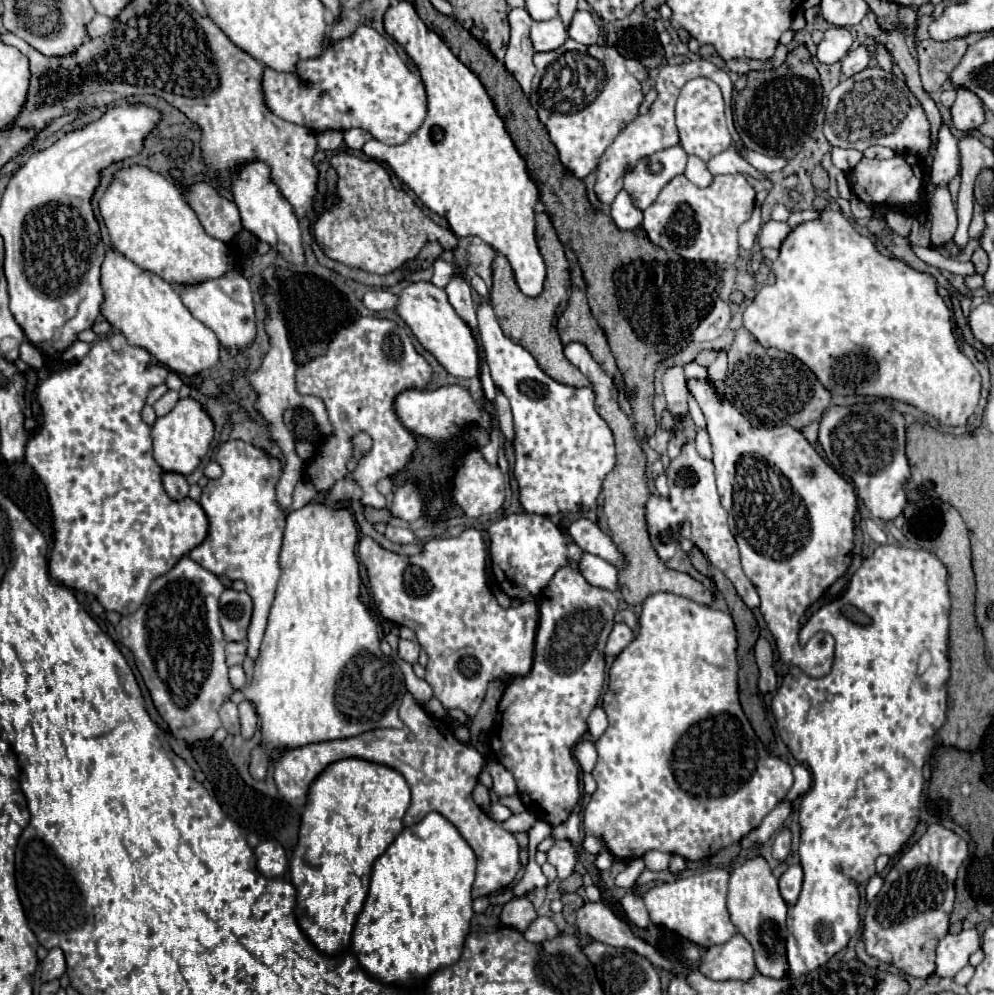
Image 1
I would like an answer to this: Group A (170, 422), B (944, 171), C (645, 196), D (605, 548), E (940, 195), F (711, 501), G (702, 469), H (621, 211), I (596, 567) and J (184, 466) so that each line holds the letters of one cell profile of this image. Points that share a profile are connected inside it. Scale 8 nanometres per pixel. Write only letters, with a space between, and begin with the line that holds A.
A J
B
C
D
E
F G
H
I

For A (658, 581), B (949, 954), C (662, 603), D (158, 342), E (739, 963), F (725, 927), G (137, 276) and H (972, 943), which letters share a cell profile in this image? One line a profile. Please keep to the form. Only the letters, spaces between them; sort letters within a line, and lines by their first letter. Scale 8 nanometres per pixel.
A
B H
C
D G
E
F

